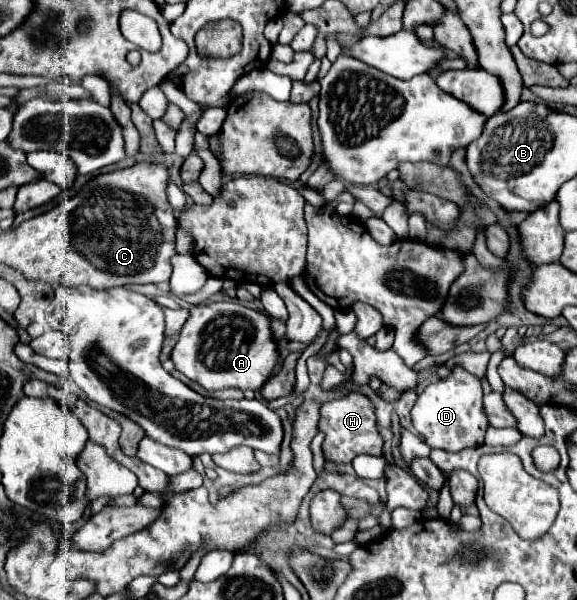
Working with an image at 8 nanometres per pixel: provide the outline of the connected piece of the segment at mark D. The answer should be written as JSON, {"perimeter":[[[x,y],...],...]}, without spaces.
{"perimeter":[[[456,365],[452,367],[446,379],[428,385],[418,395],[412,407],[412,423],[430,447],[452,451],[452,453],[458,453],[468,447],[478,447],[484,443],[486,429],[490,427],[482,397],[484,393],[480,387],[480,379],[468,373],[462,365]]]}

